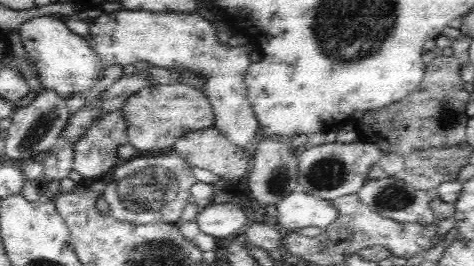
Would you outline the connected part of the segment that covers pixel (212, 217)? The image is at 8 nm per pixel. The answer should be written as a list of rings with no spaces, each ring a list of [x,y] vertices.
[[[233,202],[211,203],[200,210],[196,222],[203,233],[217,240],[238,235],[250,223],[245,207]]]

